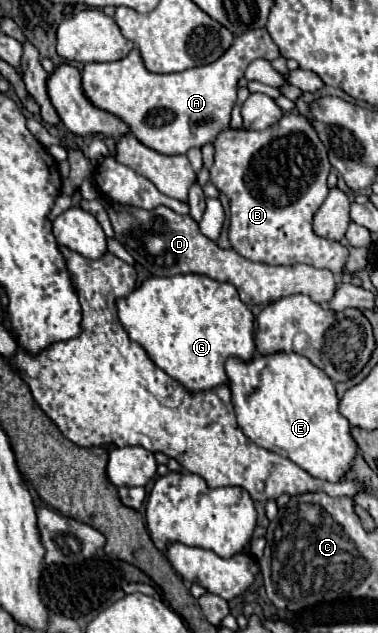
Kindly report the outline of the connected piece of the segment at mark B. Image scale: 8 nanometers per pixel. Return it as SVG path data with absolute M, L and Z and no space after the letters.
M288 114L282 116L278 124L260 132L228 128L218 134L214 148L216 156L210 168L210 180L230 200L228 240L232 248L252 262L304 262L314 268L328 268L340 276L348 258L348 248L324 240L312 230L312 214L330 192L326 186L330 162L310 122L300 114Z

